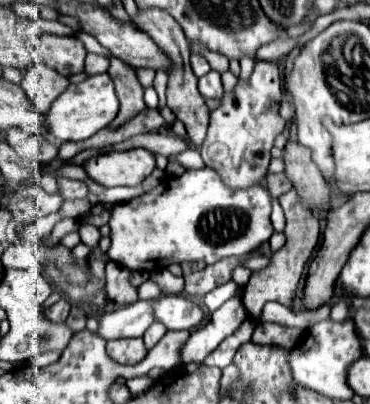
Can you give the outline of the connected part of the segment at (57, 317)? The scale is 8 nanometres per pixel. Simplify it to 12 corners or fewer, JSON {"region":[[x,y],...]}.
{"region":[[58,300],[46,316],[48,320],[64,322],[70,312],[68,300]]}

